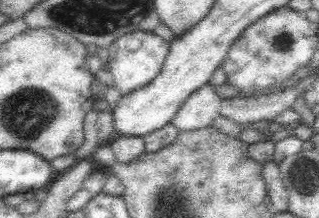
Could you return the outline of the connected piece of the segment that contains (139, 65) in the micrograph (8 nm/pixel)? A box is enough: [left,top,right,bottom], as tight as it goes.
[107,31,169,95]

